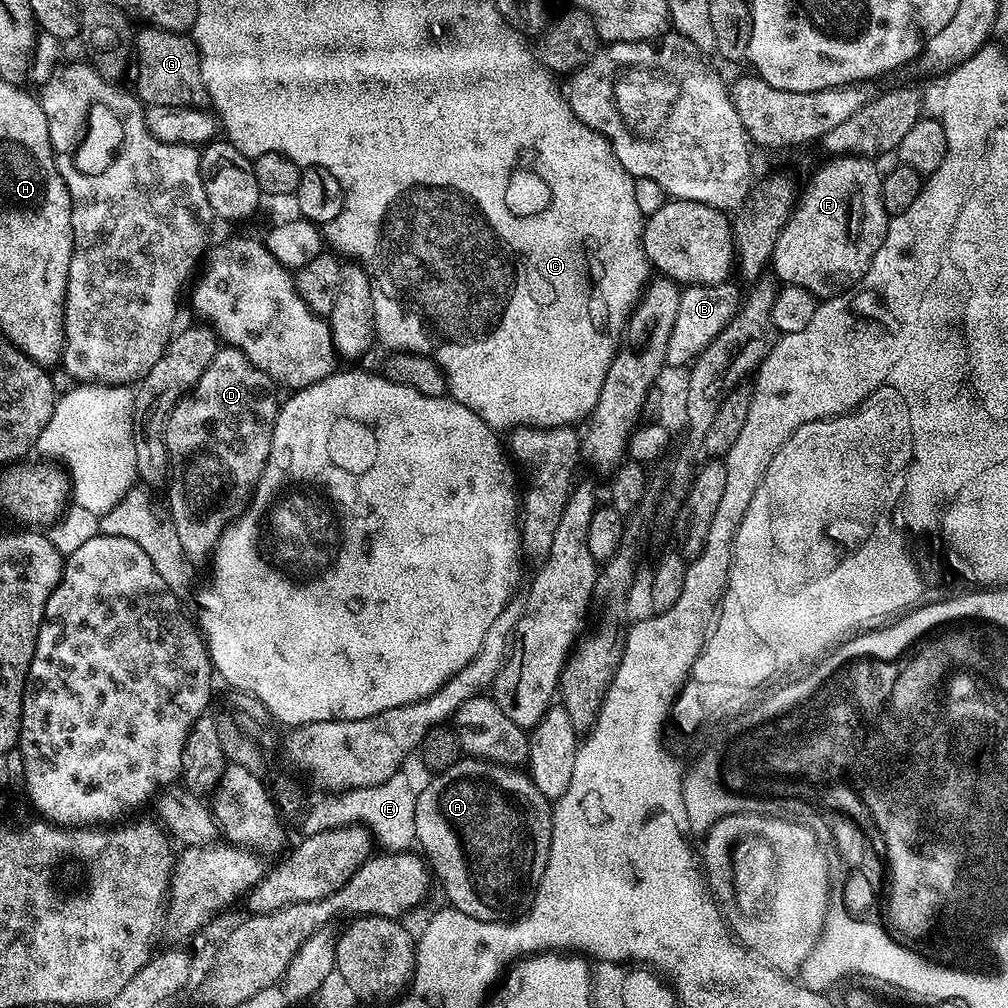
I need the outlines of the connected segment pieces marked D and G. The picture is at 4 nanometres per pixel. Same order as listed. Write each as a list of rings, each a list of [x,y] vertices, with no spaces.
[[[221,346],[218,354],[214,354],[214,362],[206,366],[191,393],[174,406],[166,422],[166,512],[177,527],[186,557],[207,557],[220,541],[224,529],[244,511],[270,454],[270,442],[281,406],[281,401],[276,400],[276,392],[277,385],[265,372],[258,370],[240,348]]]
[[[144,26],[134,36],[134,72],[136,68],[135,95],[147,106],[201,107],[208,100],[208,91],[202,82],[200,51],[191,35],[171,32],[165,28]]]

